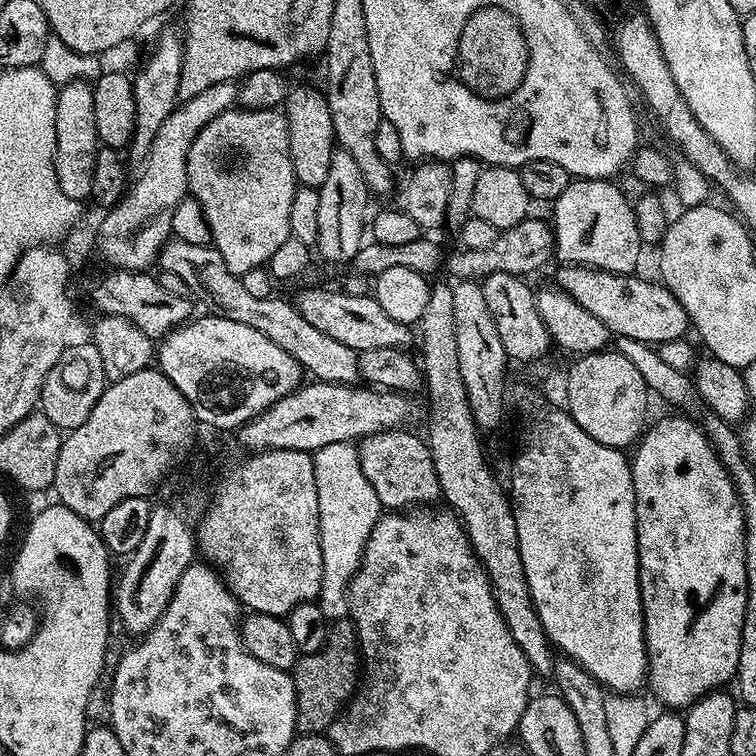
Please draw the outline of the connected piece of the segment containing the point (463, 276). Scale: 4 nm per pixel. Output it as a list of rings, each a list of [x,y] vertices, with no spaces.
[[[529,218],[518,222],[518,226],[503,229],[496,235],[493,244],[485,246],[483,250],[457,247],[457,252],[452,252],[448,256],[448,272],[456,280],[483,281],[484,277],[499,272],[509,272],[524,278],[529,275],[527,272],[536,272],[548,259],[553,259],[555,242],[556,234],[547,219]]]

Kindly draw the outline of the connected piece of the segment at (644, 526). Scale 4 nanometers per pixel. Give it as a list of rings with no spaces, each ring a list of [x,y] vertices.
[[[691,415],[664,416],[645,431],[630,463],[636,499],[636,541],[644,641],[648,651],[647,687],[668,710],[687,709],[700,696],[725,687],[738,670],[742,626],[748,601],[744,515],[734,482],[722,466],[703,427]]]

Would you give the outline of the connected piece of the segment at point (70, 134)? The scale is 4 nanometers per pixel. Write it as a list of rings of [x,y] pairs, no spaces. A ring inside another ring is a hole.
[[[77,79],[59,85],[56,94],[56,173],[58,184],[68,198],[84,202],[92,195],[94,186],[94,162],[102,147],[98,138],[98,125],[94,122],[94,94],[87,79]]]

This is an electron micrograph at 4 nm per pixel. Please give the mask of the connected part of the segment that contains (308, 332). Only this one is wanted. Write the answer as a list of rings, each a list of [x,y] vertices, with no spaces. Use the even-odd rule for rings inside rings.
[[[169,239],[158,257],[158,268],[160,272],[169,272],[182,278],[193,297],[208,296],[219,315],[234,322],[242,322],[242,326],[250,326],[258,330],[258,334],[266,334],[266,338],[270,338],[274,346],[282,346],[282,350],[286,350],[297,360],[307,375],[308,372],[312,375],[309,377],[326,384],[356,384],[361,379],[358,353],[353,348],[310,326],[310,322],[306,322],[306,318],[298,314],[291,299],[283,300],[280,294],[274,294],[270,298],[253,298],[246,286],[242,286],[240,277],[229,270],[212,244],[194,246],[190,242]]]

